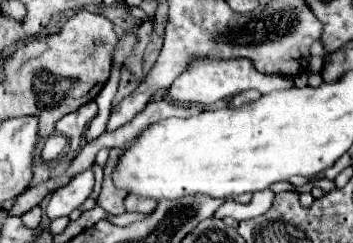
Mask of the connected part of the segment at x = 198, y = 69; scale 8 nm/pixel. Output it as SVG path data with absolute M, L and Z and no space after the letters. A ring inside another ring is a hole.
M237 59L237 61L191 61L189 71L179 75L173 85L169 87L169 95L175 103L201 103L201 105L215 105L217 101L229 99L241 91L247 89L257 89L263 95L277 91L277 89L287 89L293 87L293 81L287 81L281 75L263 75L257 73L257 69L247 61L247 59Z

